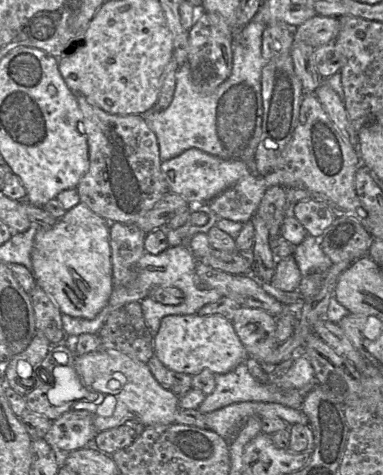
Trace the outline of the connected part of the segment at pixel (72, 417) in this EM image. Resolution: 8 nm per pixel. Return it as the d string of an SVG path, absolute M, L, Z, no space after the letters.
M71 409L52 421L44 439L58 452L72 452L93 445L96 435L100 432L102 431L97 431L94 427L93 417L88 411Z

